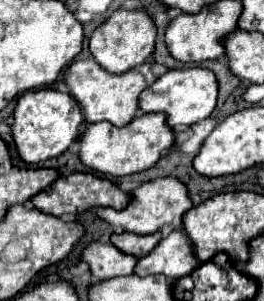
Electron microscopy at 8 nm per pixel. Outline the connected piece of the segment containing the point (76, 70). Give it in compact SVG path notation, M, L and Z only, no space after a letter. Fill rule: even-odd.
M84 59L84 61L76 61L72 63L72 67L68 69L64 81L70 87L72 97L82 105L84 111L84 119L86 123L100 123L100 121L110 121L116 127L128 125L138 109L138 97L140 93L150 87L158 77L152 73L152 63L144 63L140 67L134 67L126 73L108 73L106 69L102 69L94 59Z

